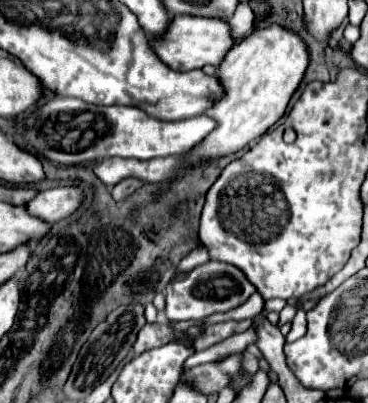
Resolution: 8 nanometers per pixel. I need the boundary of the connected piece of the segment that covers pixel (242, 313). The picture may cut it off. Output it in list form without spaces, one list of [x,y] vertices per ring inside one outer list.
[[[258,292],[253,293],[251,297],[239,307],[236,307],[225,313],[216,313],[207,317],[200,326],[200,333],[209,327],[211,324],[225,322],[229,320],[243,320],[253,318],[263,310],[264,300]]]

